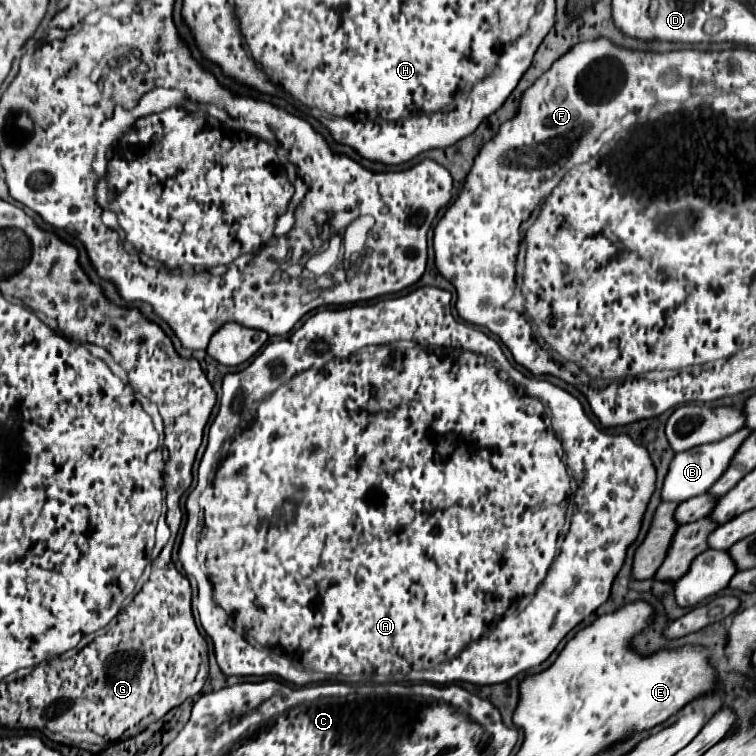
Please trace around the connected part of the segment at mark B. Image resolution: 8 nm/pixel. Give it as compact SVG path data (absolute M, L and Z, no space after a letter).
M740 429L740 431L736 431L734 435L730 435L730 437L722 439L722 441L706 443L706 445L700 445L700 447L694 447L694 449L682 451L682 453L676 453L674 459L670 461L668 473L664 477L660 499L662 501L682 503L686 499L692 499L696 495L706 493L710 489L710 485L714 485L718 481L718 477L728 469L730 459L734 457L734 453L742 445L742 441L748 437L748 433L750 433L750 429Z

